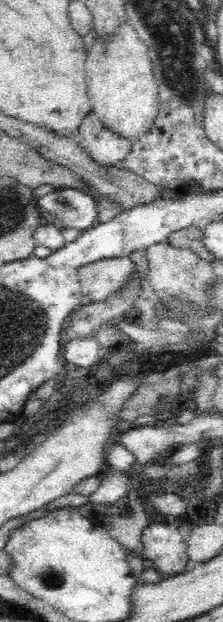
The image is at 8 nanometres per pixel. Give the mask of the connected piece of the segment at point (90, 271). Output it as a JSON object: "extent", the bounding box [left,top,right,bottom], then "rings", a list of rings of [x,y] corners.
{"extent":[79,257,136,302],"rings":[[[129,257],[106,258],[79,269],[83,298],[87,302],[110,298],[136,271],[136,264]]]}

